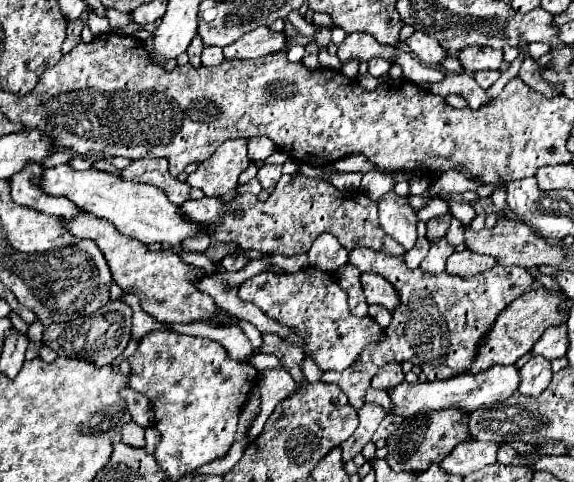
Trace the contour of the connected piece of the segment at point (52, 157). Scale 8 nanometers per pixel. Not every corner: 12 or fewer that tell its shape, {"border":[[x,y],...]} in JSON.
{"border":[[59,148],[49,154],[43,168],[53,168],[57,164],[67,163],[73,158],[73,152]]}

